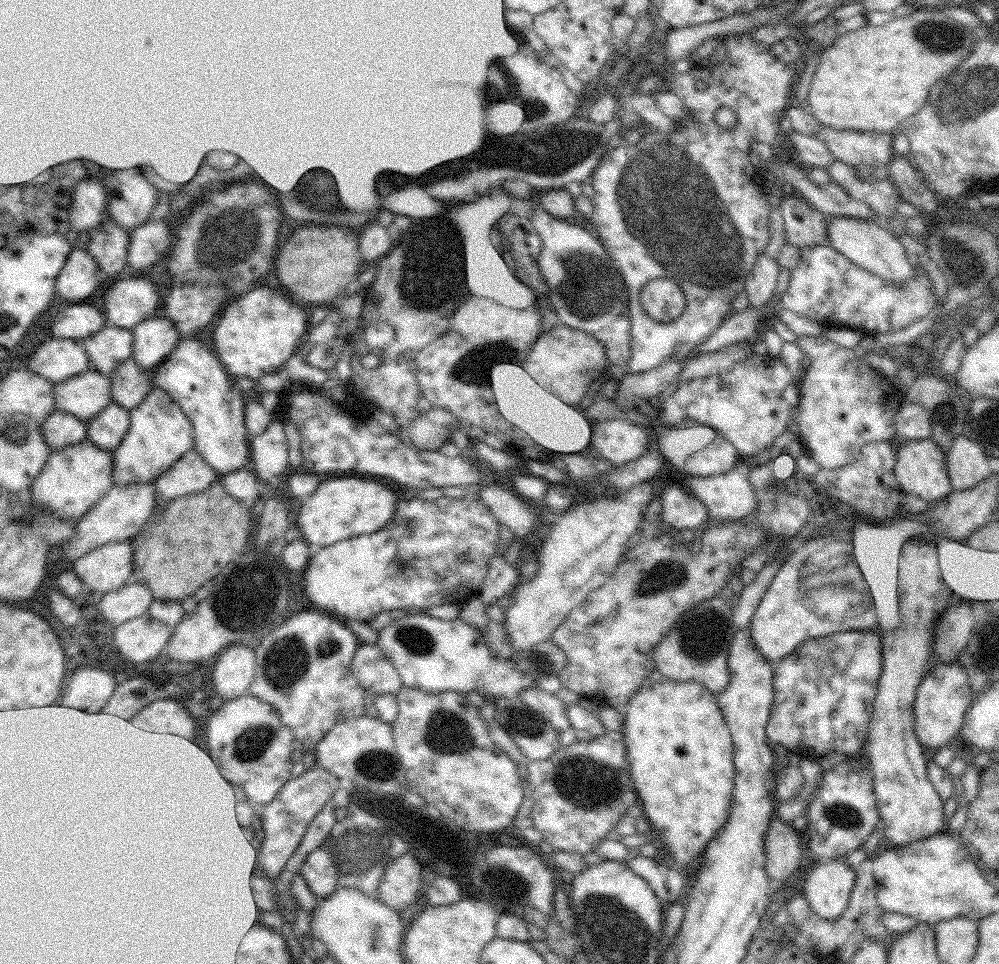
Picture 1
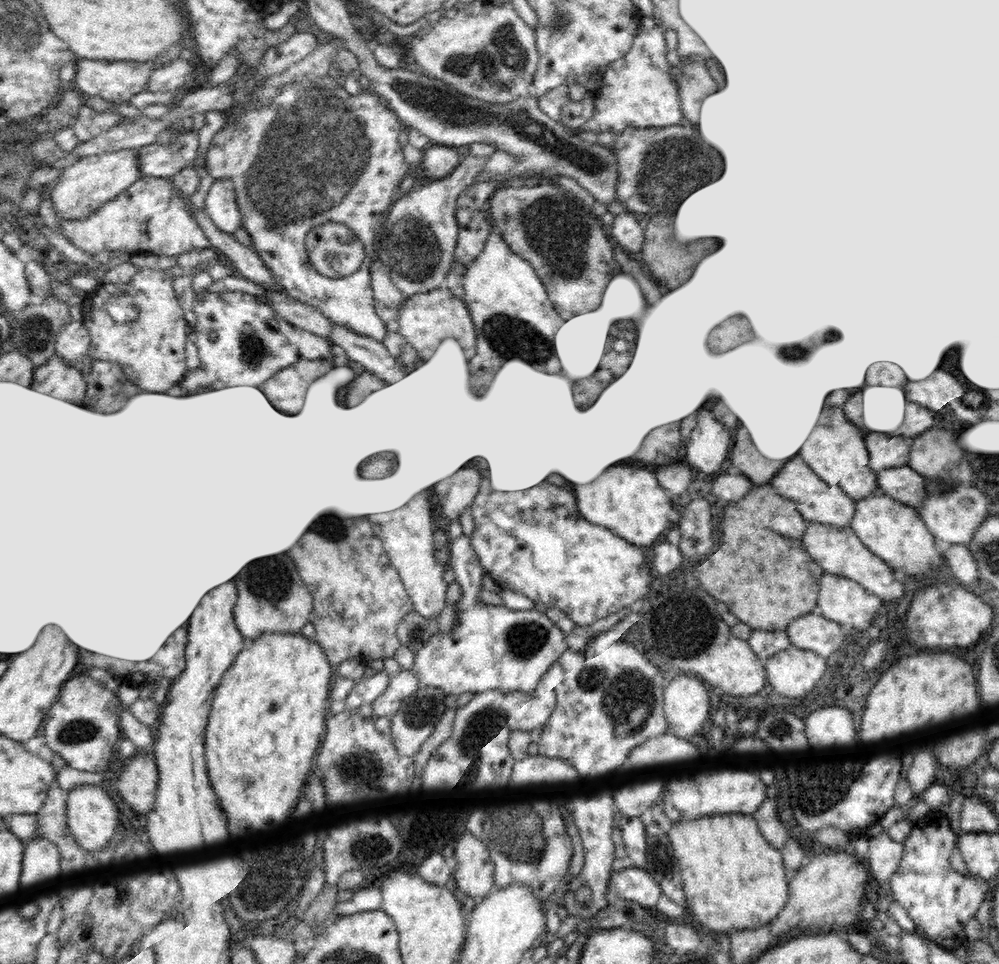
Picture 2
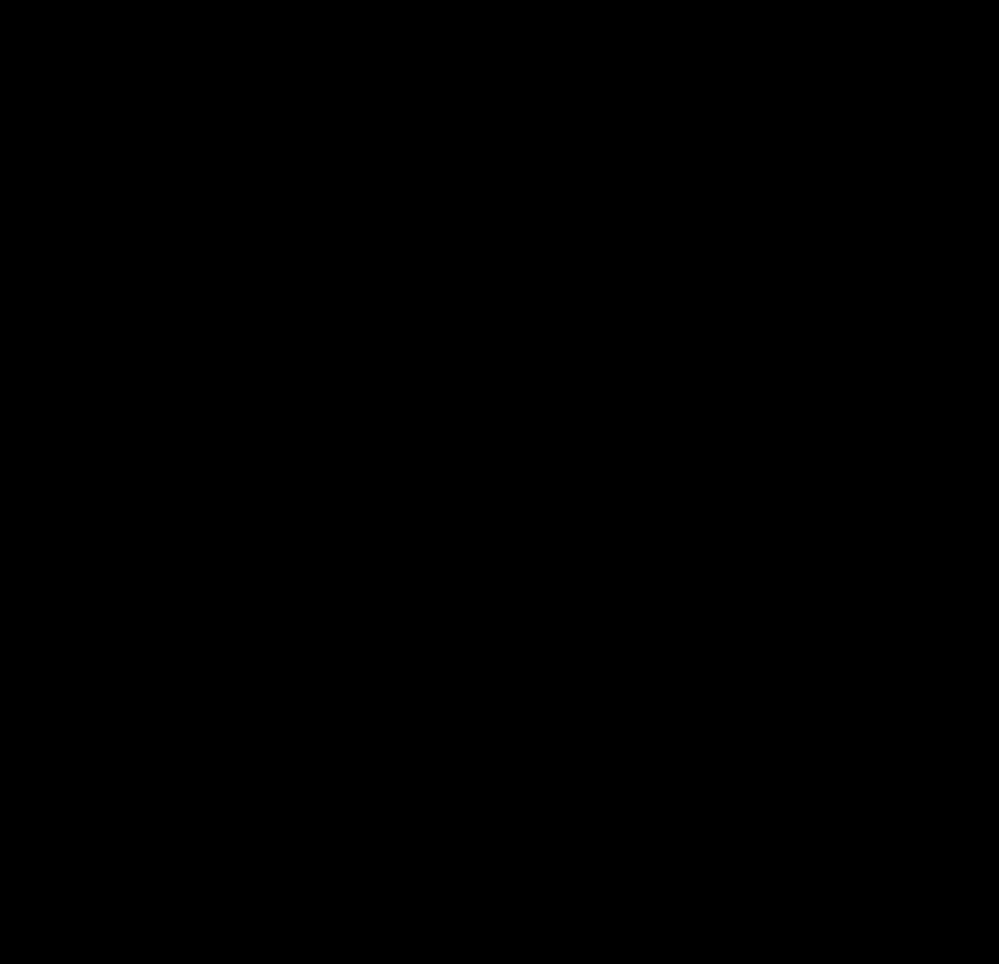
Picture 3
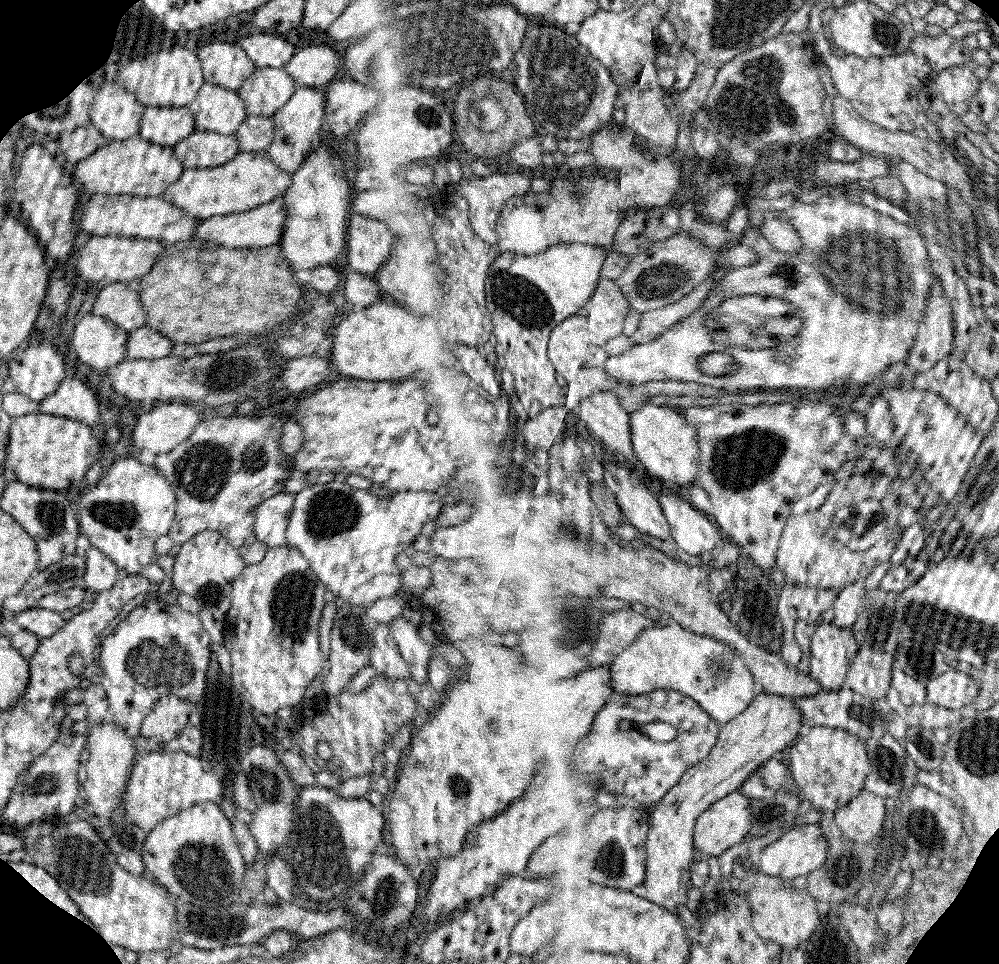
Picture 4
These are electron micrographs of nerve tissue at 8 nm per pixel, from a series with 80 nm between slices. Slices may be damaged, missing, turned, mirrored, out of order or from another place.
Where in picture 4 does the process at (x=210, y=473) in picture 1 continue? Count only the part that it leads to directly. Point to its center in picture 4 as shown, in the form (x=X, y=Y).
(x=262, y=227)

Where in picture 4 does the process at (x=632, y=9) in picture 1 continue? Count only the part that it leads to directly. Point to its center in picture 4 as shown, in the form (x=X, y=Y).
(x=957, y=86)

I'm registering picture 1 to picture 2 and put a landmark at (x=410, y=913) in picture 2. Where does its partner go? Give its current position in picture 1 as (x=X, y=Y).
(x=466, y=936)

